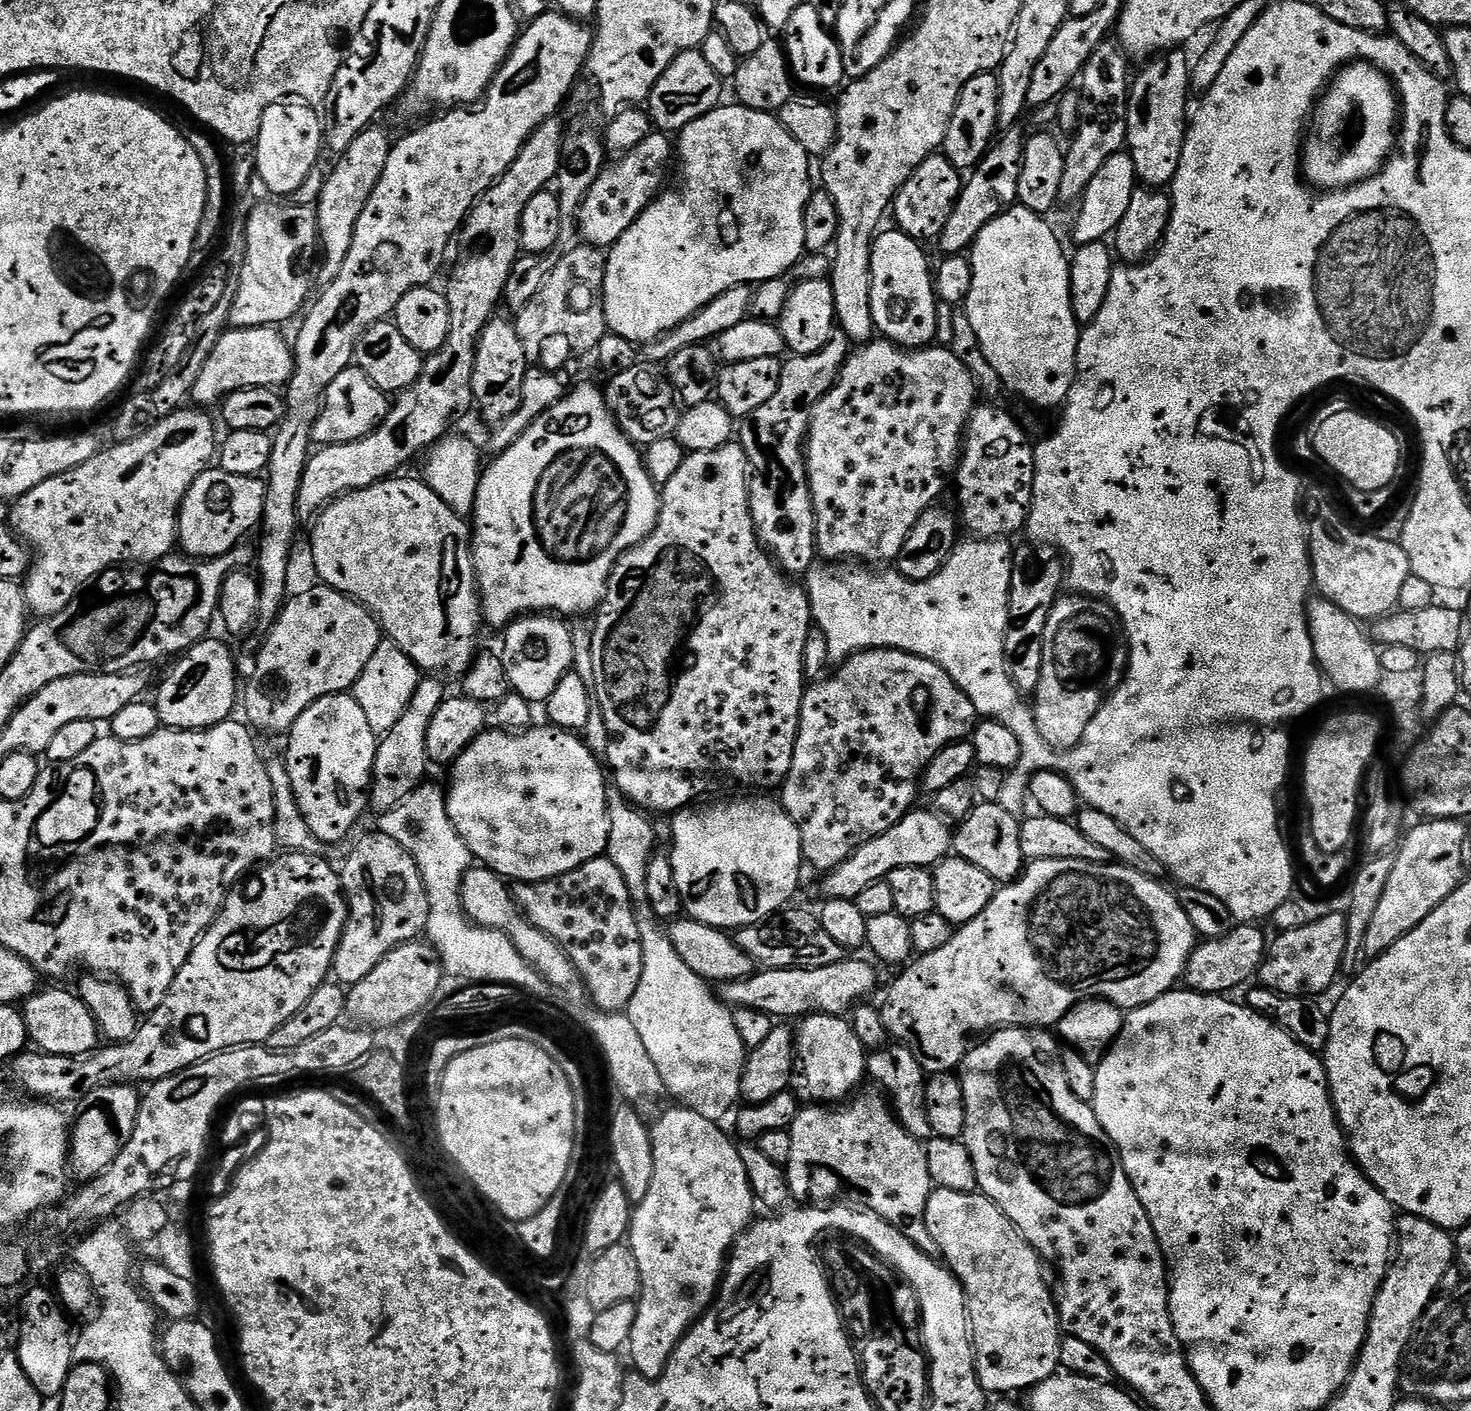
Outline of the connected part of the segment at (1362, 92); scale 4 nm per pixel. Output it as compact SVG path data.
M1362 62L1346 67L1335 78L1324 98L1328 102L1320 120L1325 130L1328 131L1329 138L1338 140L1338 145L1328 140L1310 139L1306 144L1308 152L1304 172L1309 182L1316 187L1334 190L1360 182L1383 166L1396 142L1398 104L1391 82L1380 71Z

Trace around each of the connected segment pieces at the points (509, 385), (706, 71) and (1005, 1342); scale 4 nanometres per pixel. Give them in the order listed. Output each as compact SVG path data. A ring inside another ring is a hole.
M494 318L484 327L476 347L476 365L472 379L472 398L480 416L489 426L506 422L522 402L522 382L530 367L522 338L518 338L511 319Z
M700 50L683 52L678 54L678 58L674 58L674 62L670 62L662 78L658 78L658 82L652 87L646 101L646 111L659 131L679 134L686 126L690 126L690 122L718 107L721 103L720 95L724 92L723 86L722 79L706 62Z
M936 1188L926 1202L926 1226L930 1230L930 1238L934 1238L937 1253L941 1257L944 1255L942 1257L943 1263L948 1271L960 1281L964 1288L964 1294L968 1297L968 1314L972 1325L972 1347L976 1354L976 1373L985 1393L1004 1392L1000 1394L1012 1394L1008 1392L1020 1392L1023 1388L1024 1392L1033 1389L1036 1384L1042 1383L1044 1379L1055 1375L1060 1368L1060 1341L1062 1339L1058 1304L1055 1299L1052 1301L1052 1292L1048 1289L1047 1278L1044 1277L1045 1265L1042 1263L1039 1254L1023 1240L1020 1231L1006 1218L1006 1214L1002 1214L1002 1210L998 1210L998 1206L994 1206L994 1202L990 1202L990 1198L986 1198L982 1194Z

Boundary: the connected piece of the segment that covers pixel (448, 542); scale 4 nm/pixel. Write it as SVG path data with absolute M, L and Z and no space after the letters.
M408 474L379 480L374 486L363 488L357 492L347 492L340 499L327 505L320 515L315 517L314 523L311 525L311 527L313 526L312 564L316 567L317 574L324 579L321 581L327 587L338 590L345 596L351 596L353 600L364 605L379 620L383 635L387 639L393 640L416 663L417 668L428 674L449 672L450 675L460 678L472 667L472 662L478 655L476 635L479 634L480 628L482 629L482 605L480 603L480 590L476 582L476 564L472 560L470 528L467 528L466 520L456 514L423 479L411 480L410 477L404 475Z

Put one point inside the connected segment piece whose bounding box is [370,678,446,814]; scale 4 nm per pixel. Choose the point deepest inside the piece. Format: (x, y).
(400, 756)

